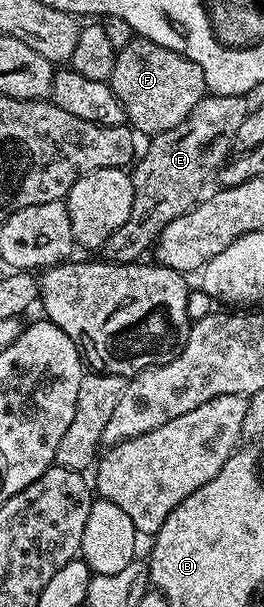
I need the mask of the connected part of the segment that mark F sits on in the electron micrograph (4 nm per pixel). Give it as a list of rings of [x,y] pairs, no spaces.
[[[136,37],[114,56],[112,77],[108,80],[126,114],[126,123],[135,132],[143,131],[146,137],[176,129],[206,94],[206,82],[200,65],[188,61],[164,45]]]

